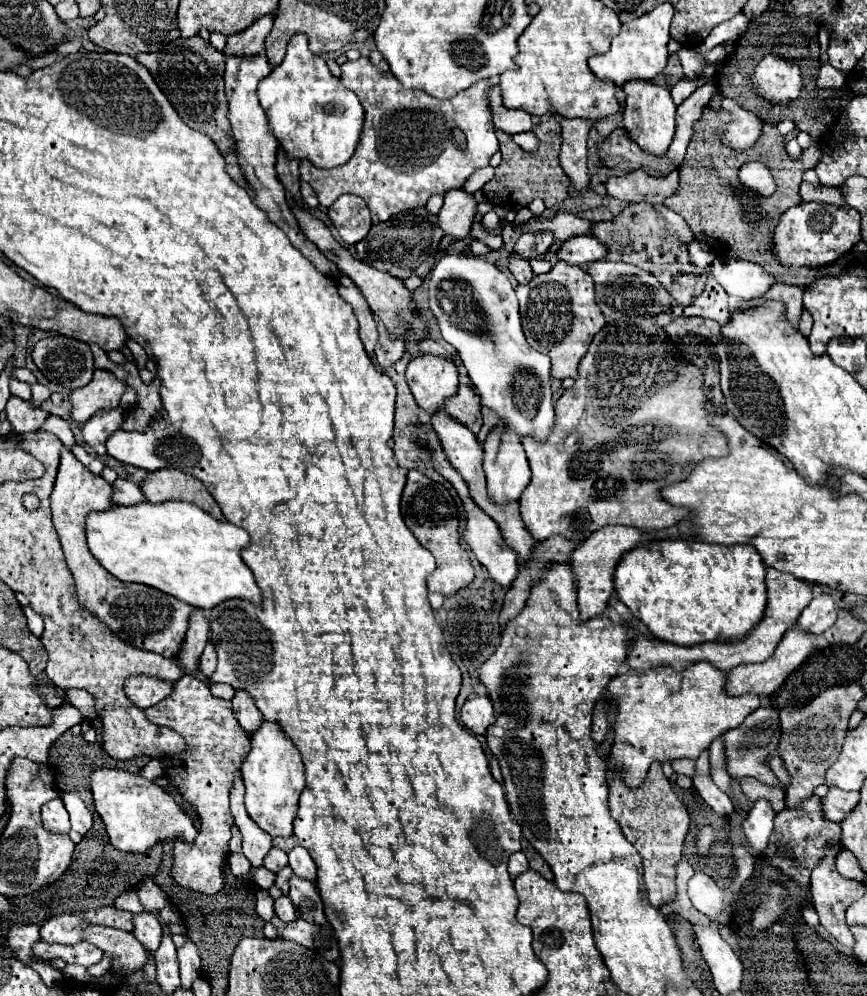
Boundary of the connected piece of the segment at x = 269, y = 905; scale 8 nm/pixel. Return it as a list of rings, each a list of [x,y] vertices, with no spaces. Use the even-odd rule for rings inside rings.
[[[255,886],[256,890],[256,913],[264,919],[270,921],[274,917],[274,899],[268,895],[266,889]]]

